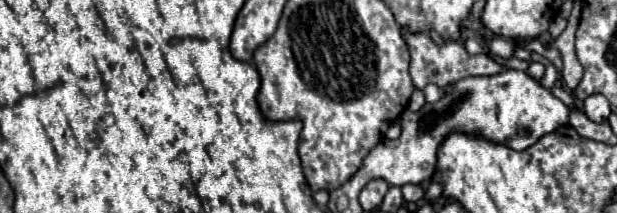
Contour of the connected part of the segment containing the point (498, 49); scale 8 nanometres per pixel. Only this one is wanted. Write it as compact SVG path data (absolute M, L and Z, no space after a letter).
M495 38L495 40L489 44L489 48L491 48L491 52L493 52L495 56L501 56L501 58L511 58L511 56L513 56L513 50L515 50L513 42L509 42L509 40L505 40L505 38Z

